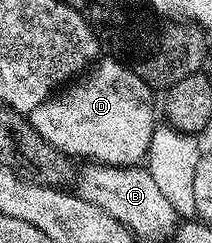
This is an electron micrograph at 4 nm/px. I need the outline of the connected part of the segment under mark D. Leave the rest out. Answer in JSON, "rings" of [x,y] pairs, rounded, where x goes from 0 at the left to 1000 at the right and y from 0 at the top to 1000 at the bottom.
{"rings":[[[524,230],[467,243],[392,313],[316,342],[297,362],[259,374],[245,399],[222,403],[198,428],[179,428],[127,473],[127,494],[255,609],[316,634],[344,658],[410,658],[420,671],[472,671],[509,683],[656,683],[698,646],[708,609],[708,560],[726,560],[745,514],[745,420],[717,407],[722,358],[698,354],[575,255],[552,255]]]}

